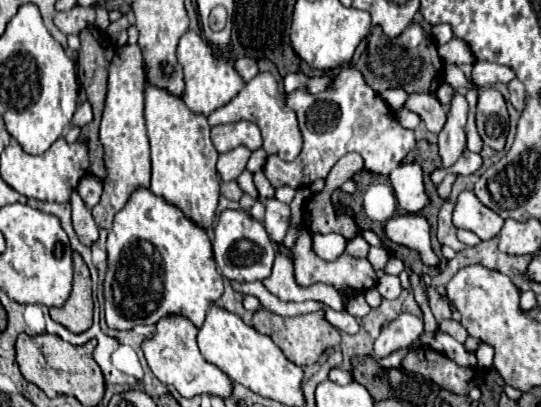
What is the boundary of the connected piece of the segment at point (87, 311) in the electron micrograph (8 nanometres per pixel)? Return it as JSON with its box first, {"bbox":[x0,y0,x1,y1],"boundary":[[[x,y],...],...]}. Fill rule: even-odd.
{"bbox":[50,250,94,334],"boundary":[[[76,250],[72,252],[72,260],[74,260],[74,282],[70,298],[62,308],[50,308],[50,316],[54,322],[60,322],[70,332],[78,334],[92,326],[94,304],[92,304],[88,268]]]}

